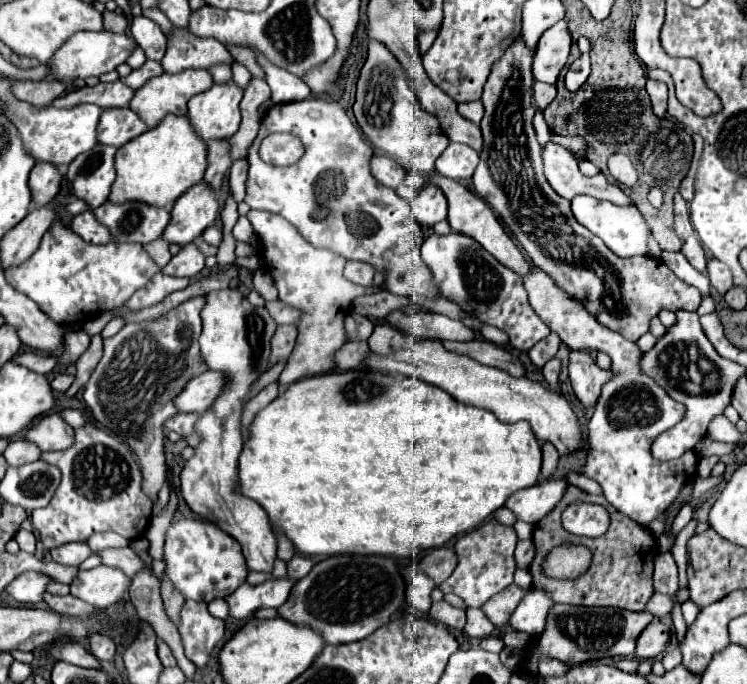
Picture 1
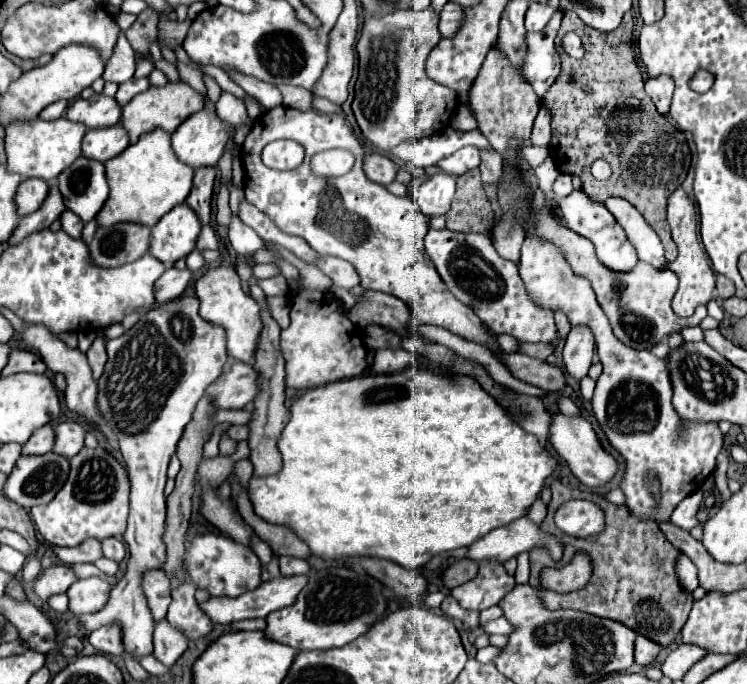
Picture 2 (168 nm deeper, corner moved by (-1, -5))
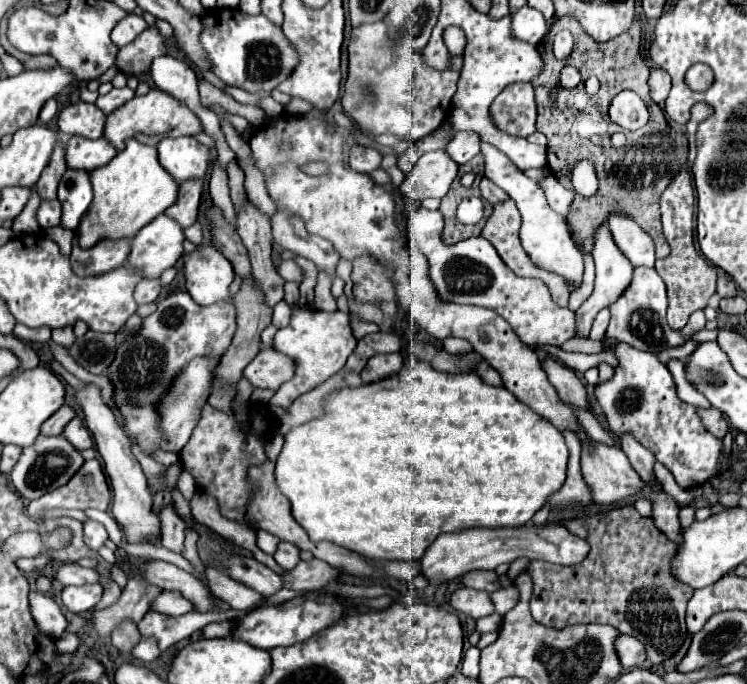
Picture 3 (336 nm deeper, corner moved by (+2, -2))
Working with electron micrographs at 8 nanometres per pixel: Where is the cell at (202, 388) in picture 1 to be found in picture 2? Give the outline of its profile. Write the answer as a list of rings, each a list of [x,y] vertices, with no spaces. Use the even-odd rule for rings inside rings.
[[[236,361],[230,371],[222,373],[208,389],[206,395],[210,395],[214,399],[214,403],[220,409],[242,409],[246,403],[252,401],[252,397],[256,397],[256,369],[252,363],[244,365],[244,361]]]

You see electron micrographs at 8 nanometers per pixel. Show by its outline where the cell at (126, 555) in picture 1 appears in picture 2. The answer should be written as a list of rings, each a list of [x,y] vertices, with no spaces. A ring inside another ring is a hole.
[[[150,571],[144,575],[144,593],[148,597],[148,605],[150,605],[154,619],[166,617],[168,605],[172,601],[170,591],[172,591],[172,587],[170,587],[170,581],[164,571]]]

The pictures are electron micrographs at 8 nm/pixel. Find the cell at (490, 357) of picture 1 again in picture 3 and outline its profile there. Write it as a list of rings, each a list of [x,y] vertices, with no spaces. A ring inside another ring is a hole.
[[[553,358],[541,360],[541,368],[545,370],[549,382],[553,384],[553,388],[557,390],[559,398],[565,404],[575,404],[579,408],[587,408],[585,386],[581,384],[581,380],[575,376],[575,372],[571,368],[563,366],[561,362],[557,362]]]

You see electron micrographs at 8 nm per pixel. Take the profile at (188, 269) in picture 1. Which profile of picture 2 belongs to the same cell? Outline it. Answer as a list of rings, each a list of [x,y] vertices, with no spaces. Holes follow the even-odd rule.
[[[176,267],[166,269],[154,285],[156,303],[168,303],[172,299],[178,299],[182,295],[182,291],[186,289],[190,277],[192,277],[190,269],[184,269],[184,271],[180,271]]]

